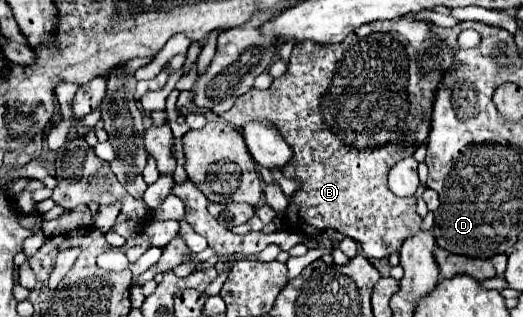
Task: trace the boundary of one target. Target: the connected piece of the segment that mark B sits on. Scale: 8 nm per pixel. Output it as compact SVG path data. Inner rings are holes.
M404 16L404 18L396 18L396 20L374 20L374 22L368 22L368 24L360 26L360 34L352 32L344 42L340 42L336 46L316 46L316 42L300 42L292 50L290 66L288 66L284 76L276 78L272 82L272 86L268 90L264 90L264 92L252 90L248 94L239 96L230 112L220 114L220 118L230 122L236 128L242 128L248 120L272 122L278 128L278 132L282 134L282 138L292 146L294 158L282 172L284 172L286 178L300 180L302 188L294 196L290 196L290 204L288 204L288 210L286 210L286 226L284 226L286 230L298 232L302 236L310 236L312 238L312 236L318 236L318 234L326 232L328 228L334 228L340 234L354 238L362 246L362 250L366 252L368 258L386 258L392 252L400 250L404 238L410 238L412 234L416 234L422 228L422 218L416 214L416 196L408 198L394 196L390 192L390 188L388 188L386 178L388 178L388 170L396 162L400 162L400 158L412 156L416 152L416 148L426 142L428 130L432 128L432 124L430 124L432 122L432 102L436 100L436 90L440 88L440 78L442 78L444 70L450 70L454 66L452 48L448 44L440 42L440 38L436 38L436 34L432 34L432 30L430 30L432 26L434 26L434 22L430 22L430 20Z

